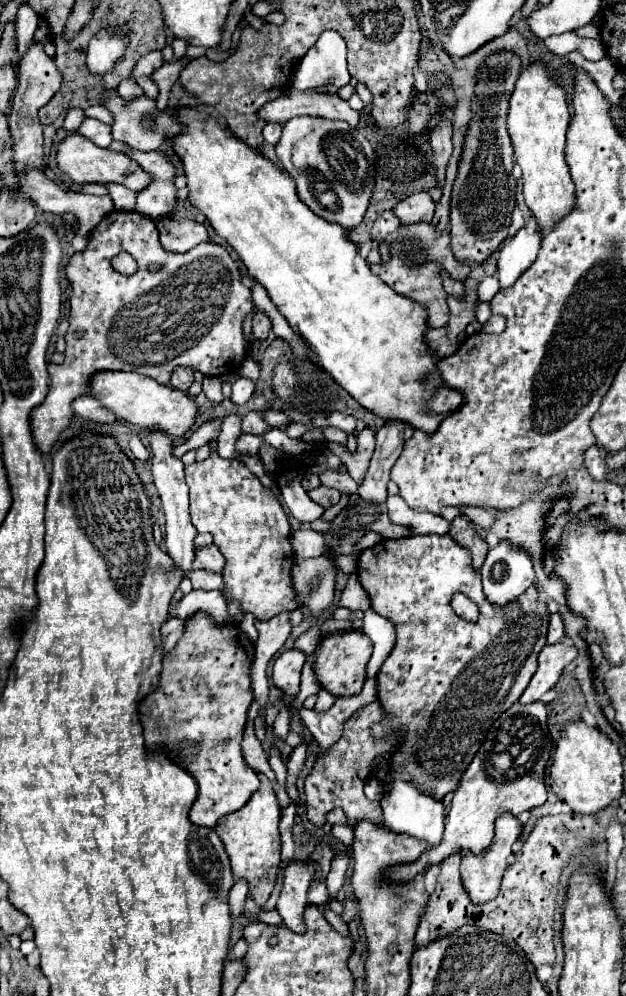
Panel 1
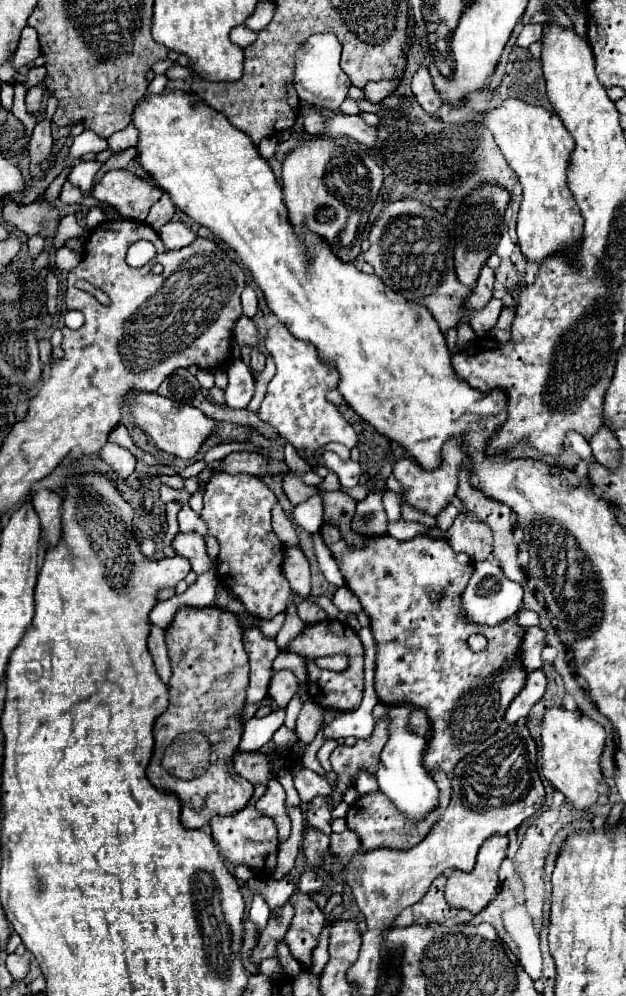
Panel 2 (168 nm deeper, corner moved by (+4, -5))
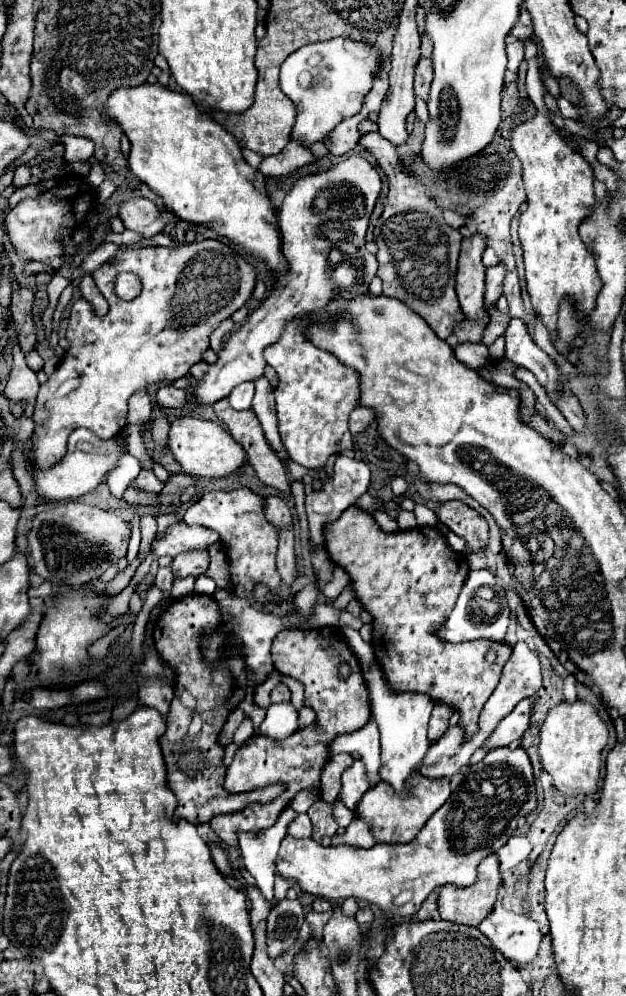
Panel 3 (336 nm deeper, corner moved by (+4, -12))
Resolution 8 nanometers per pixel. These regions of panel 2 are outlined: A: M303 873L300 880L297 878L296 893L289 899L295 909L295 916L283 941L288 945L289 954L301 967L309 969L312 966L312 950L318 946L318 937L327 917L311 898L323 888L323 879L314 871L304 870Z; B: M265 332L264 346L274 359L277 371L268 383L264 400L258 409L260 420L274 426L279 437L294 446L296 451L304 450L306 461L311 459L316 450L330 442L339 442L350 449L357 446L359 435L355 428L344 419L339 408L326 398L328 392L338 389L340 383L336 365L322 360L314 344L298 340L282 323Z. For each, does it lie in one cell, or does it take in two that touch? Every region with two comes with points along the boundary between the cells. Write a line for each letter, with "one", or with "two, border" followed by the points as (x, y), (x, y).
A: one
B: one

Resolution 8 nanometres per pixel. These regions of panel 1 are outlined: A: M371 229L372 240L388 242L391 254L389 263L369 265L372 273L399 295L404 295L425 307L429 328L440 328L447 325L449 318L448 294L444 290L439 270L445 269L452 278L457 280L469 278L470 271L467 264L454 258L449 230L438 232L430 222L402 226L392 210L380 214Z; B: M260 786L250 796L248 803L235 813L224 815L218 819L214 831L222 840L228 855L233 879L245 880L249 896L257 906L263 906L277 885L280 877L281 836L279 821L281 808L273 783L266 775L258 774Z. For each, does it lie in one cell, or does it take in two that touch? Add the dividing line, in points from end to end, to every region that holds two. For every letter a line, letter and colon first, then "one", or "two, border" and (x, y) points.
A: one
B: one

